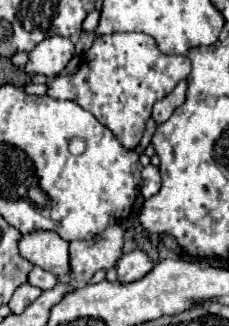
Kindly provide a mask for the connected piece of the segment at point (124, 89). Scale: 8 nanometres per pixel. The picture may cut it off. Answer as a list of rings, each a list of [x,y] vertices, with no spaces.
[[[114,32],[110,36],[96,36],[78,72],[72,76],[56,76],[46,84],[46,94],[56,100],[74,100],[92,112],[124,148],[134,150],[140,144],[146,120],[152,116],[152,106],[166,98],[188,74],[190,60],[186,56],[162,54],[148,34]]]

